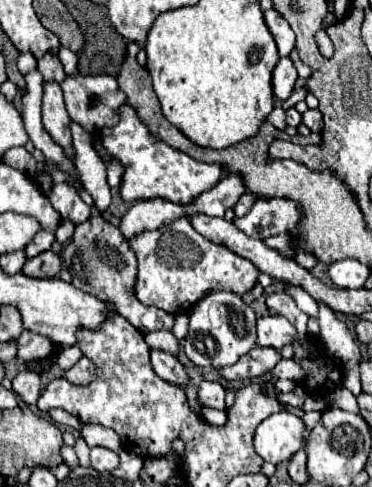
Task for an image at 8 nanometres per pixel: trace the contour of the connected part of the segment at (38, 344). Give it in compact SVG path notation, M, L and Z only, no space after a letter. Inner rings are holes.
M24 330L22 336L18 338L18 350L16 350L16 362L20 366L28 364L28 362L34 362L34 360L42 360L42 358L48 358L52 352L52 344L48 342L48 338L40 336L40 334L34 334L34 332L28 332Z

